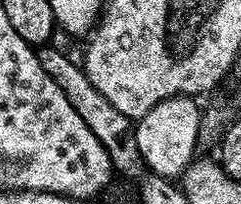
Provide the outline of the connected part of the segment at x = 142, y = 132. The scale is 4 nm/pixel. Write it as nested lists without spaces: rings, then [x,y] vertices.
[[[175,95],[150,109],[150,113],[135,124],[138,149],[145,168],[150,169],[151,174],[175,180],[183,176],[185,168],[192,162],[198,151],[196,138],[202,114],[202,107],[196,103],[199,102],[191,95]]]

